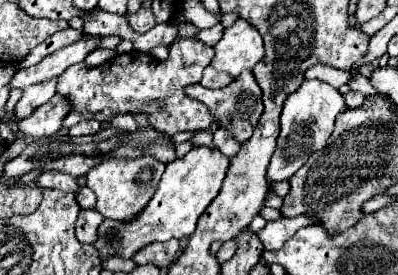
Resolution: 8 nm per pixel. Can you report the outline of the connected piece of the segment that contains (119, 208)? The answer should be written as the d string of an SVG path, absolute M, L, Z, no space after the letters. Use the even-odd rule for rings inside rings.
M142 156L134 160L108 158L86 172L86 186L96 194L98 198L96 210L104 218L134 220L146 208L148 200L154 196L154 186L158 184L162 172L164 172L164 164L160 164L152 156Z

